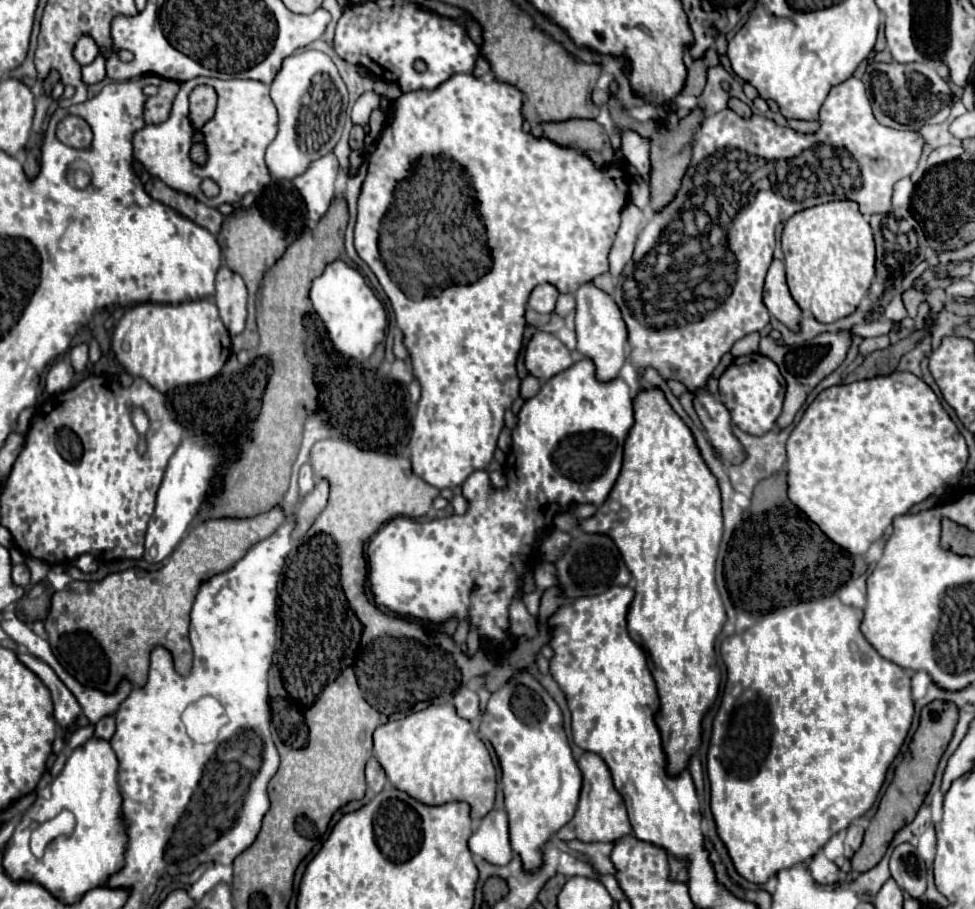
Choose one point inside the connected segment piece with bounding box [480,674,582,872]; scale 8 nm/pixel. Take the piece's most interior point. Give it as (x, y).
(541, 779)

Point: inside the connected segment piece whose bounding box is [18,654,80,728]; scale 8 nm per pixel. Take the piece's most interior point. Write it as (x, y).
(66, 708)

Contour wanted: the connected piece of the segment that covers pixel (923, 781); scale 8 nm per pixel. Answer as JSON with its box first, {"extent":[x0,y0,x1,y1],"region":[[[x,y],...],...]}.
{"extent":[852,700,958,872],"region":[[[934,700],[934,702],[930,702],[928,706],[922,708],[922,712],[920,712],[920,726],[918,726],[918,730],[912,736],[910,750],[908,750],[908,754],[904,758],[904,764],[900,764],[896,768],[894,780],[890,782],[886,794],[882,796],[876,816],[870,820],[870,826],[866,830],[864,842],[862,842],[860,850],[852,858],[852,868],[854,870],[866,872],[866,870],[874,868],[882,860],[882,856],[886,854],[888,844],[892,842],[894,834],[916,818],[916,812],[922,806],[922,802],[924,802],[924,798],[926,798],[926,794],[928,794],[928,790],[932,786],[938,762],[940,762],[948,742],[952,740],[952,732],[954,732],[956,722],[958,722],[958,708],[952,702]]]}

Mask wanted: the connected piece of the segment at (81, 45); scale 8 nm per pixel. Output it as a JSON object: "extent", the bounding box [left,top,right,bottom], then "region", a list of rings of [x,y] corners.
{"extent":[74,36,98,66],"region":[[[82,36],[82,38],[78,40],[76,48],[74,48],[74,58],[76,58],[76,62],[78,62],[80,66],[86,66],[86,64],[92,64],[96,56],[98,56],[98,48],[96,48],[94,40],[88,38],[88,36]]]}

